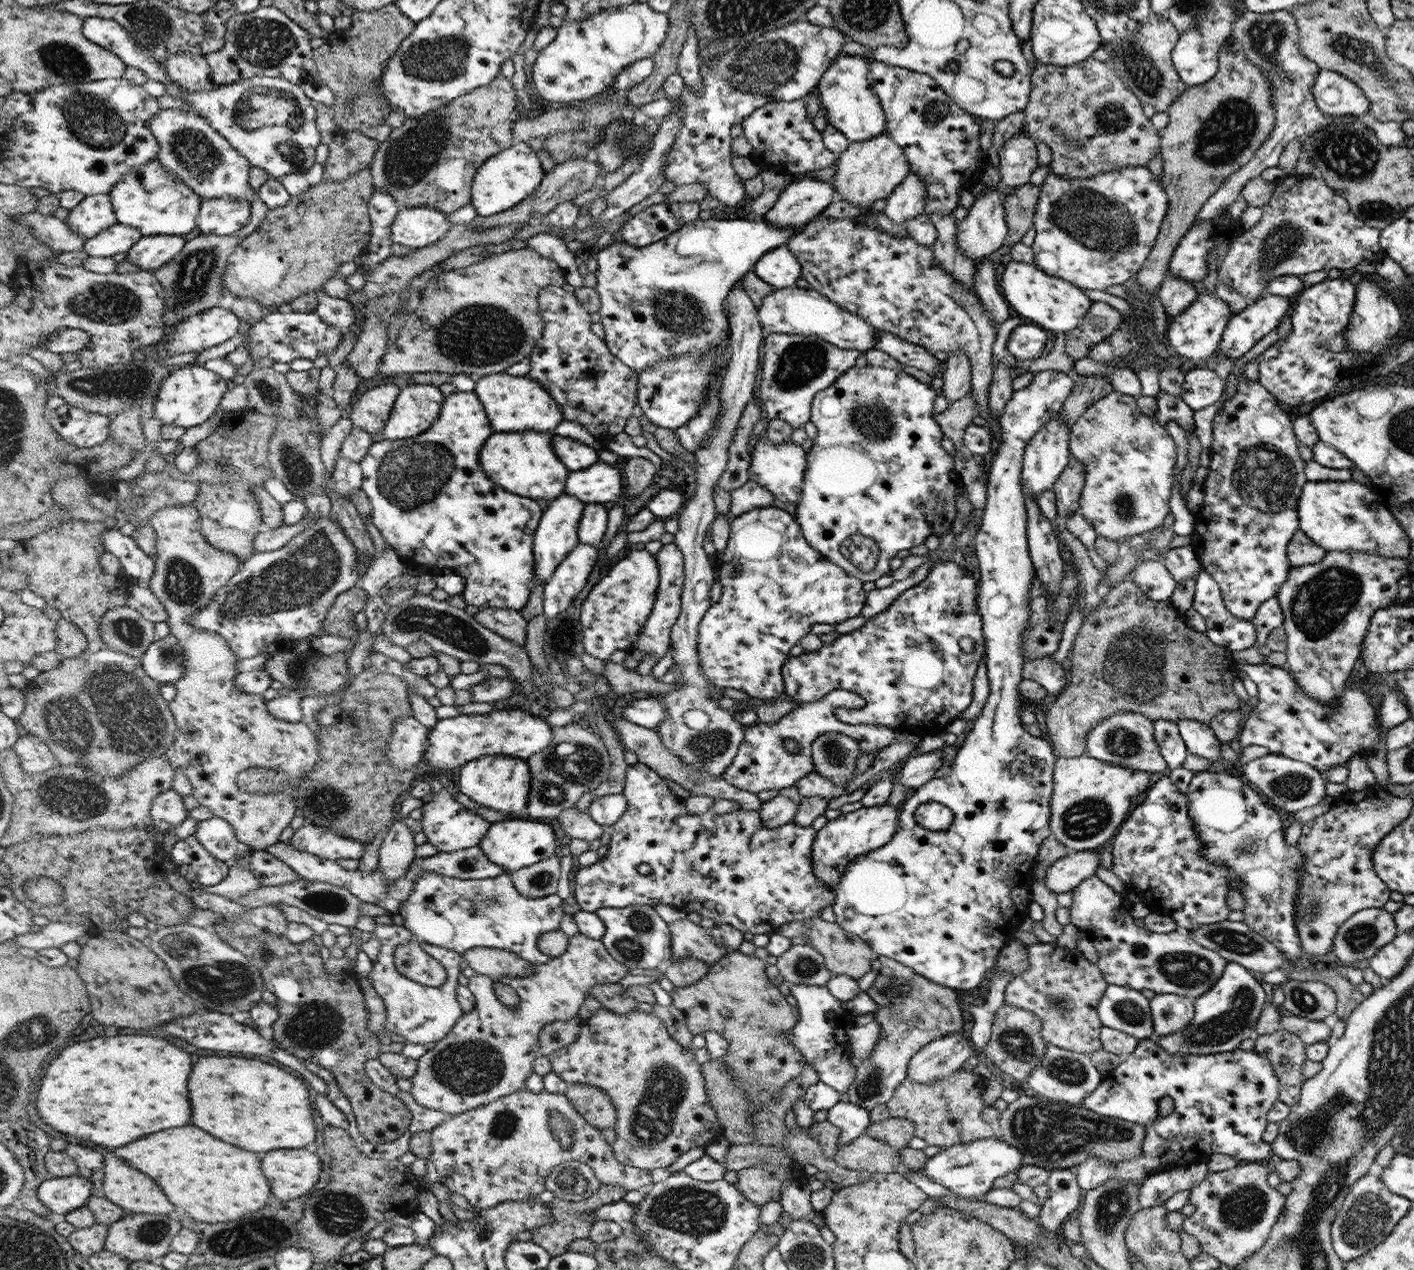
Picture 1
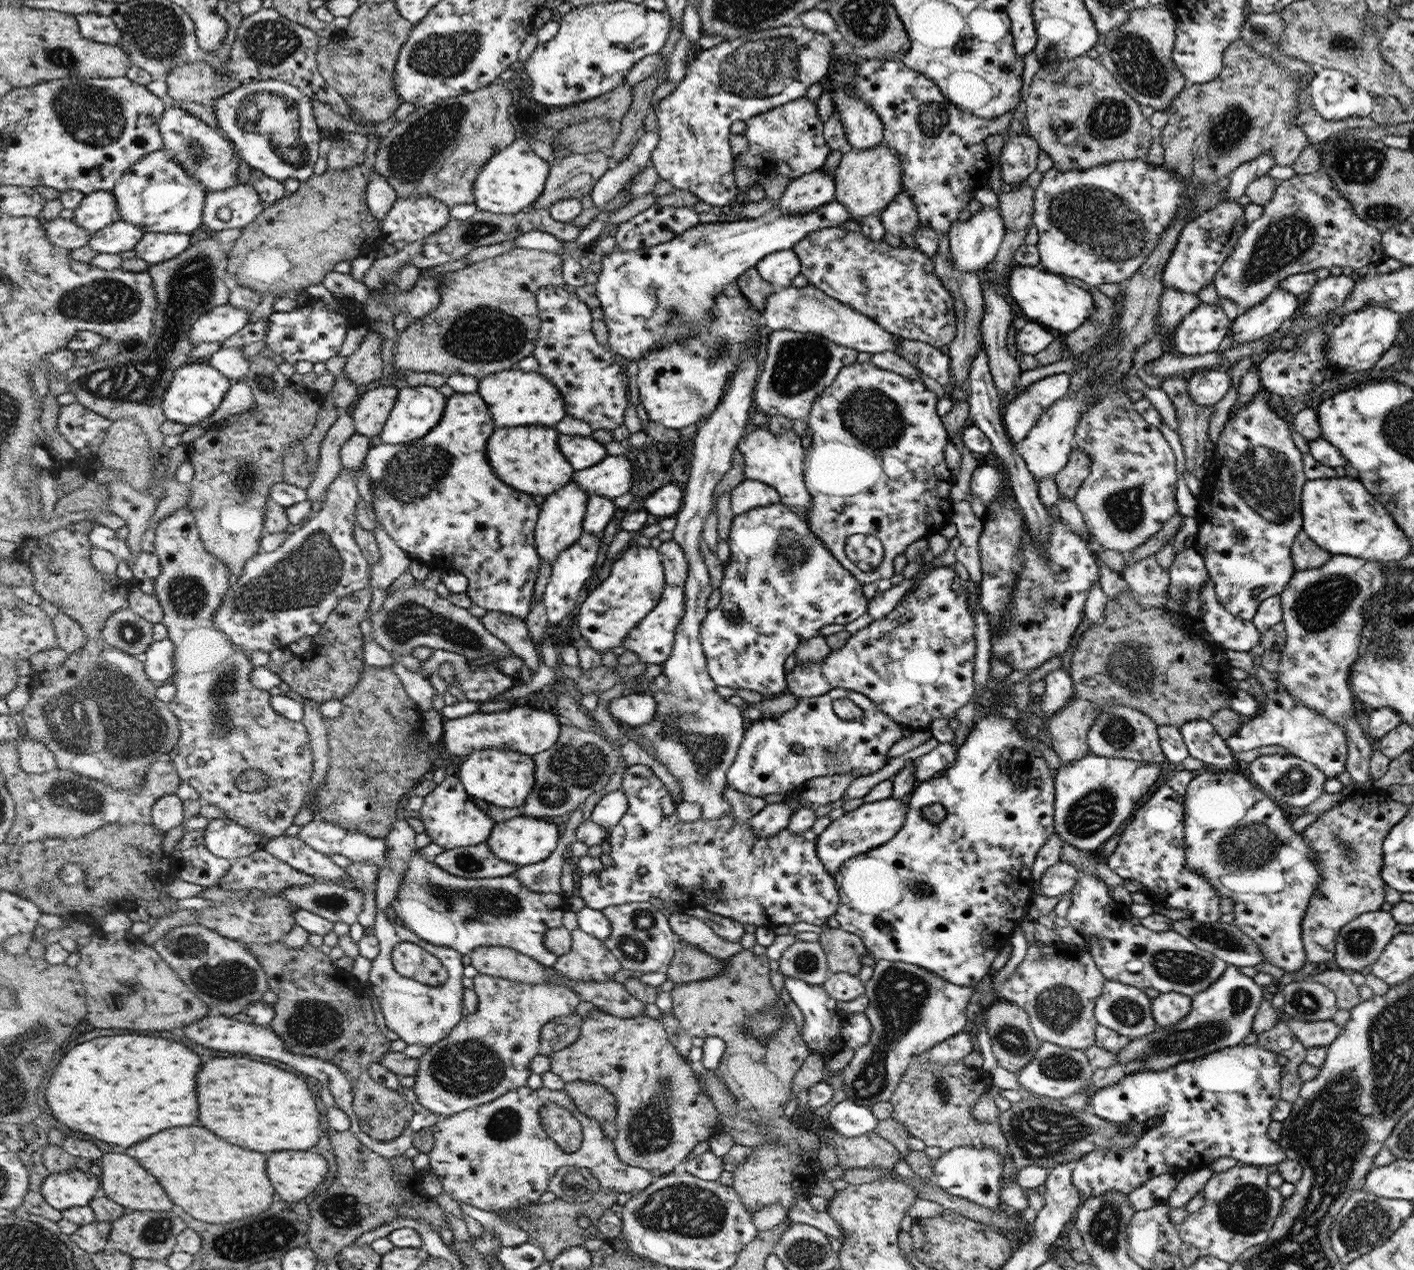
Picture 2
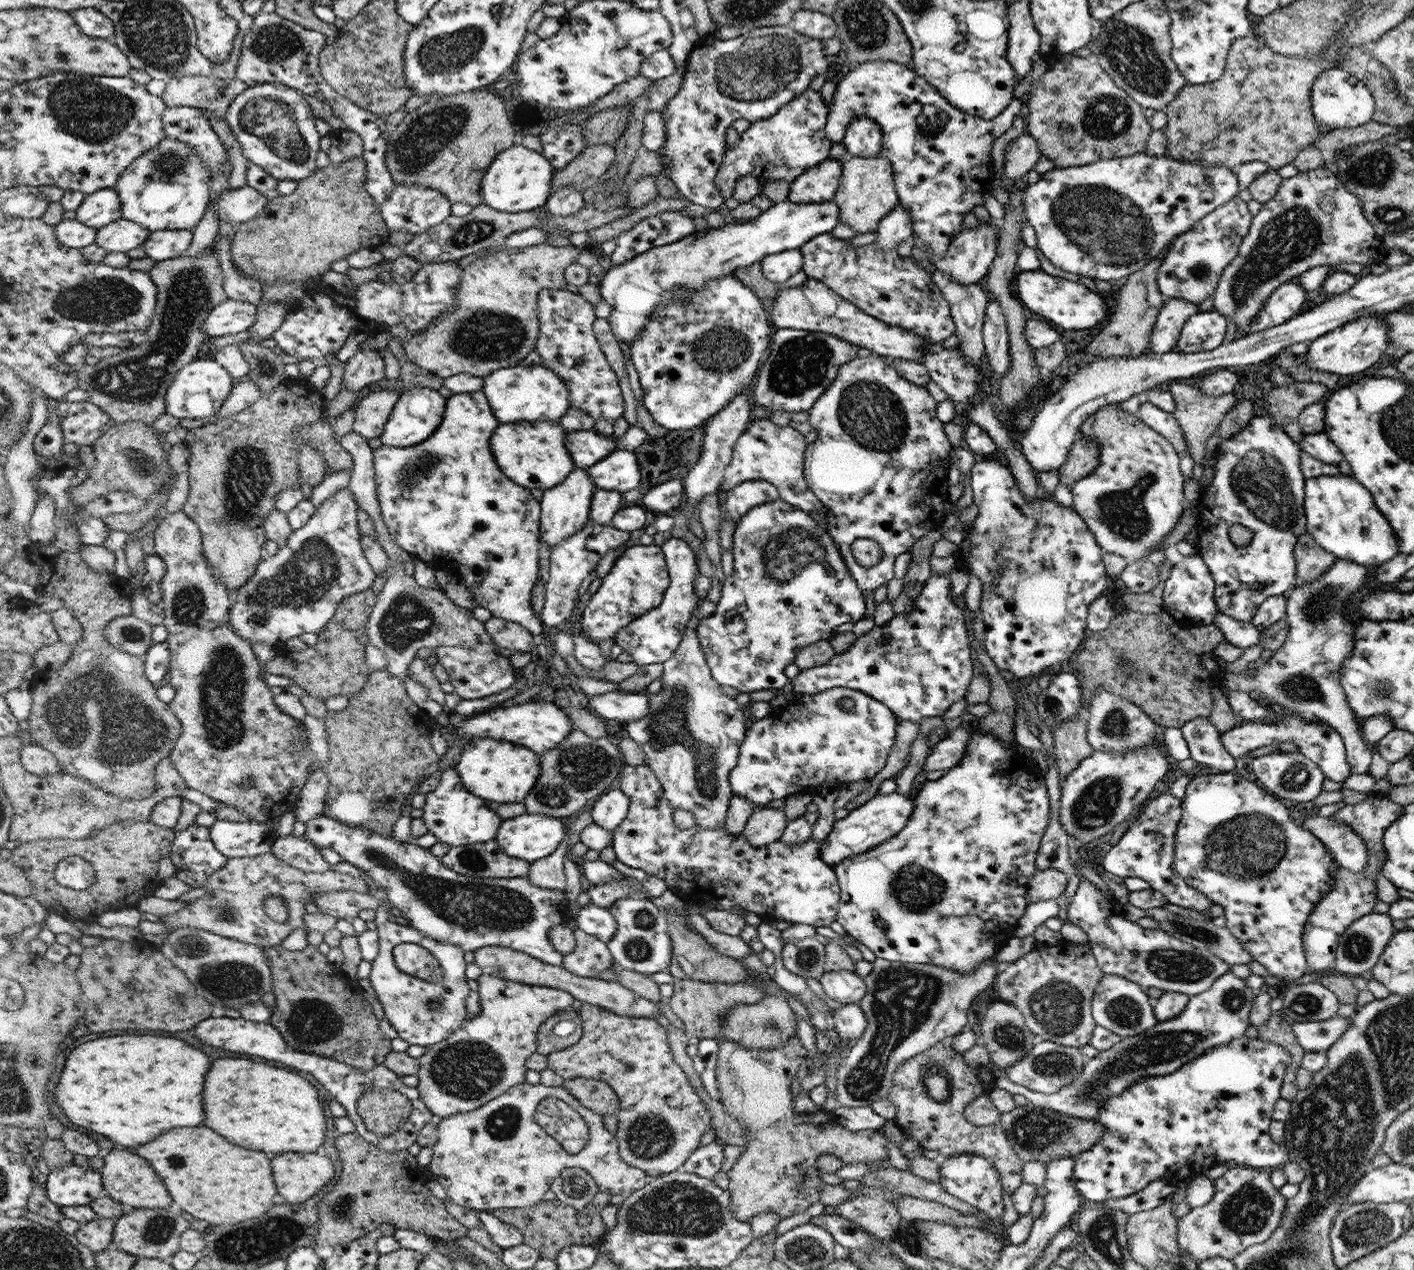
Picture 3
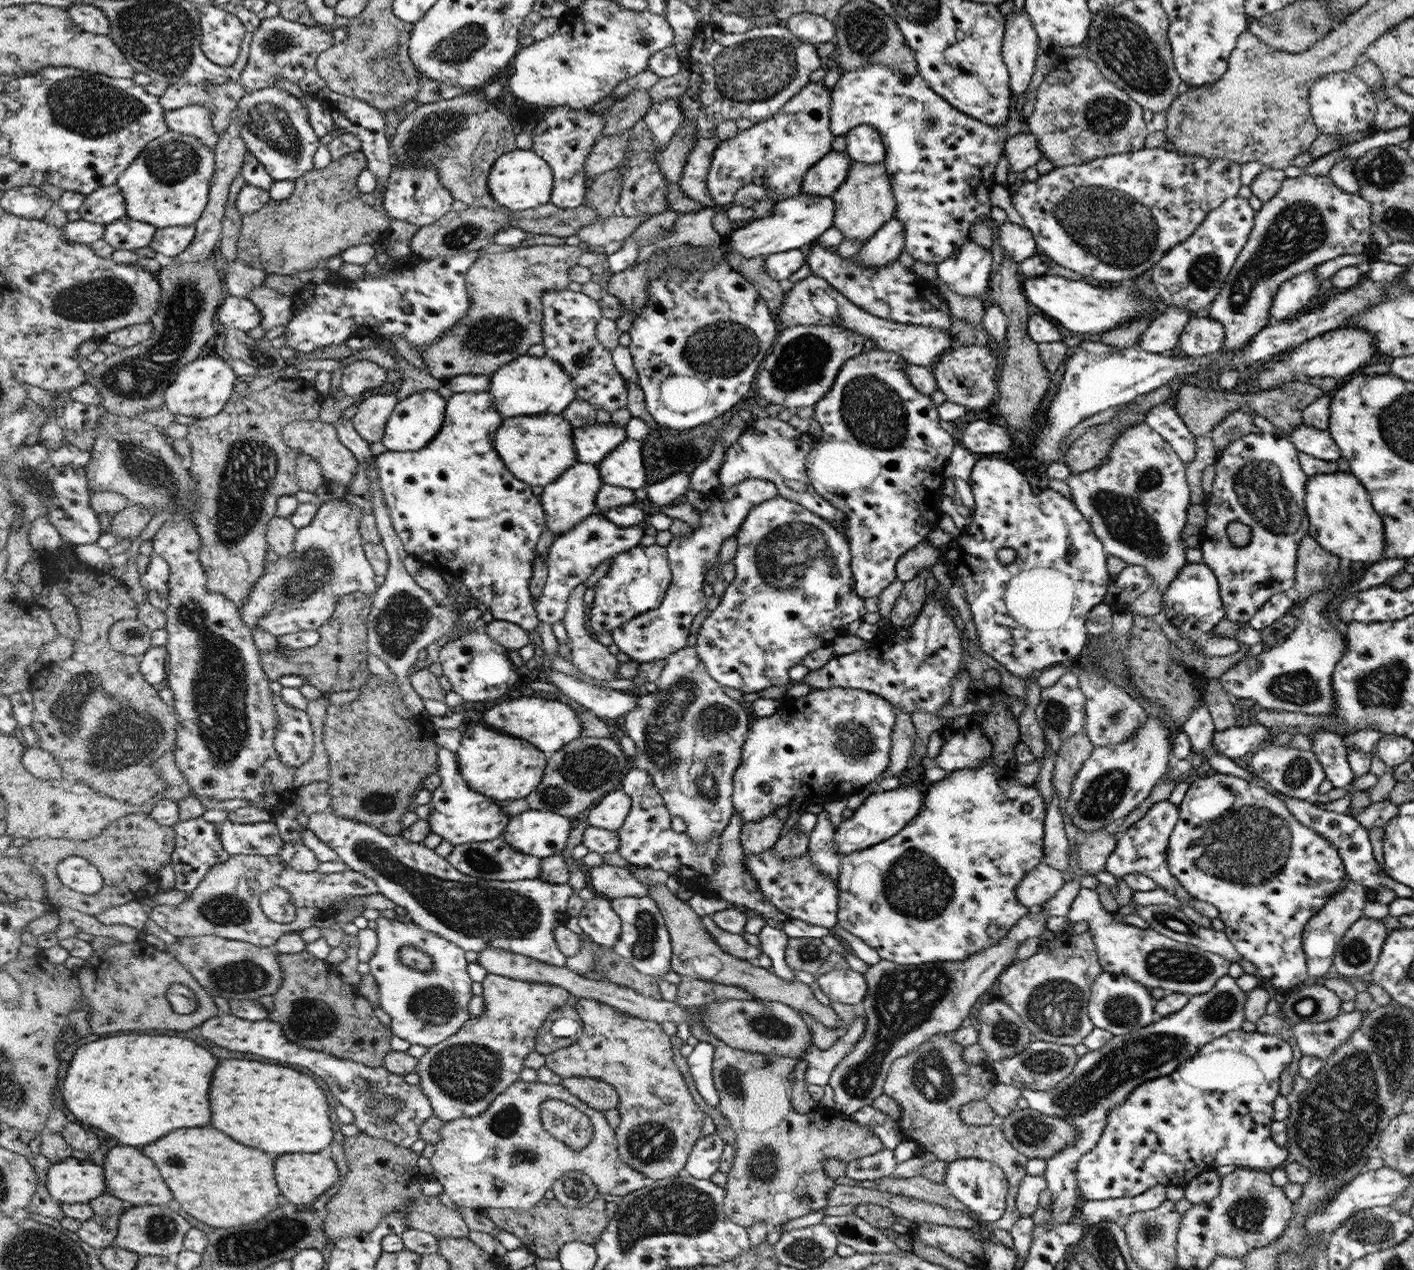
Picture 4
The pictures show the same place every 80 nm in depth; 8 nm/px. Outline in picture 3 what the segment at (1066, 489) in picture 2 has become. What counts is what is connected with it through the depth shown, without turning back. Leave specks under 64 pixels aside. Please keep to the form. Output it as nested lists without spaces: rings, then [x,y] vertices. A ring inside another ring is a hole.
[[[1088,439],[1076,441],[1071,447],[1066,464],[1058,469],[1060,483],[1071,488],[1074,482],[1094,472],[1100,462],[1099,447],[1096,441]]]

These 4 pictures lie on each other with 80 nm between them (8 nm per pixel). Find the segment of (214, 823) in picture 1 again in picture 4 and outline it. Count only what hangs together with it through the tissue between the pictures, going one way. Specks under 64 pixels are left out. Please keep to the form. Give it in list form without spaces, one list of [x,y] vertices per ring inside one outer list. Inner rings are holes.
[[[228,820],[218,824],[219,840],[225,852],[232,855],[272,856],[284,844],[274,822],[236,824]]]

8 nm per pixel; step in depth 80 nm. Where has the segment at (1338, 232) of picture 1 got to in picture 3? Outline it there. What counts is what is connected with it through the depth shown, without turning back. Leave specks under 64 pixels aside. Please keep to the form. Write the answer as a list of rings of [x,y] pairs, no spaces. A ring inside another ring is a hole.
[[[1322,167],[1298,173],[1293,178],[1284,179],[1276,195],[1262,205],[1257,215],[1252,217],[1249,232],[1242,240],[1236,258],[1232,259],[1220,275],[1216,292],[1213,294],[1213,310],[1223,314],[1227,320],[1230,317],[1234,318],[1238,327],[1235,337],[1237,339],[1250,334],[1249,326],[1253,318],[1281,284],[1310,268],[1327,264],[1334,266],[1342,262],[1354,262],[1354,264],[1363,264],[1367,270],[1372,270],[1373,267],[1383,263],[1386,253],[1387,246],[1364,216],[1360,199],[1348,193],[1334,173]]]

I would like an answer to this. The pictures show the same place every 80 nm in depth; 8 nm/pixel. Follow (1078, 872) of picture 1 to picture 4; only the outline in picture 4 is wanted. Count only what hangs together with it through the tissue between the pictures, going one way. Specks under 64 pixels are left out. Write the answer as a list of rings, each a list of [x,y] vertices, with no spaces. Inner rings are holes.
[[[1040,863],[1017,886],[1017,899],[1028,908],[1038,908],[1065,885],[1063,871]]]

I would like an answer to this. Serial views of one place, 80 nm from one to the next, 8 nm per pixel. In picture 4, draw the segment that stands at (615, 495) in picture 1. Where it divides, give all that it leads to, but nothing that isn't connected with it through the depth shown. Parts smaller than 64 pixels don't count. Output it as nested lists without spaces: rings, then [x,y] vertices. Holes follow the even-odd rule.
[[[625,440],[610,456],[598,464],[603,484],[638,490],[646,484],[646,468],[642,461],[643,441]]]

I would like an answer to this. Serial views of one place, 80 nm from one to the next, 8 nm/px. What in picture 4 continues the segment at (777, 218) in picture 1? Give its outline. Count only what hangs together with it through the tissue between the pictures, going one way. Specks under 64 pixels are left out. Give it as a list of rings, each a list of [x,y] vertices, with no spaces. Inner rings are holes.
[[[831,151],[813,169],[808,170],[801,194],[833,197],[851,172],[852,158],[846,151]]]

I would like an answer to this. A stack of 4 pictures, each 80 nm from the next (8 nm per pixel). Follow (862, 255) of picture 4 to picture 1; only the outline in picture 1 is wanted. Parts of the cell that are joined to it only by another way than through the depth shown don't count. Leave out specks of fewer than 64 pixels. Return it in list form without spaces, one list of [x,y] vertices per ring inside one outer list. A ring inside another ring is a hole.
[[[909,173],[903,184],[886,199],[884,213],[889,220],[904,225],[909,218],[924,212],[927,203],[926,181],[920,176]]]

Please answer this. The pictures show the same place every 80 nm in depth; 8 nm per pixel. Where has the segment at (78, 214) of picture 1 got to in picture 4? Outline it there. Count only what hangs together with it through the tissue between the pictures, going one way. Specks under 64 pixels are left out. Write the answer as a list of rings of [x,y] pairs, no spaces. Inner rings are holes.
[[[119,185],[108,186],[104,189],[98,190],[94,194],[88,195],[87,202],[79,213],[83,220],[110,225],[128,216],[128,200]]]

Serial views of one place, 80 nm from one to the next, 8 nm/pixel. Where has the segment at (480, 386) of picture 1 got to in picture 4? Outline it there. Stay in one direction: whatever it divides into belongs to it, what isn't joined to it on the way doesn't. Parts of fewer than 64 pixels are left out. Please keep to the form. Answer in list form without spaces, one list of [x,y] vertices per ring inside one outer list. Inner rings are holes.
[[[524,354],[490,375],[488,392],[504,419],[534,414],[561,414],[576,399],[575,383],[558,362]]]

